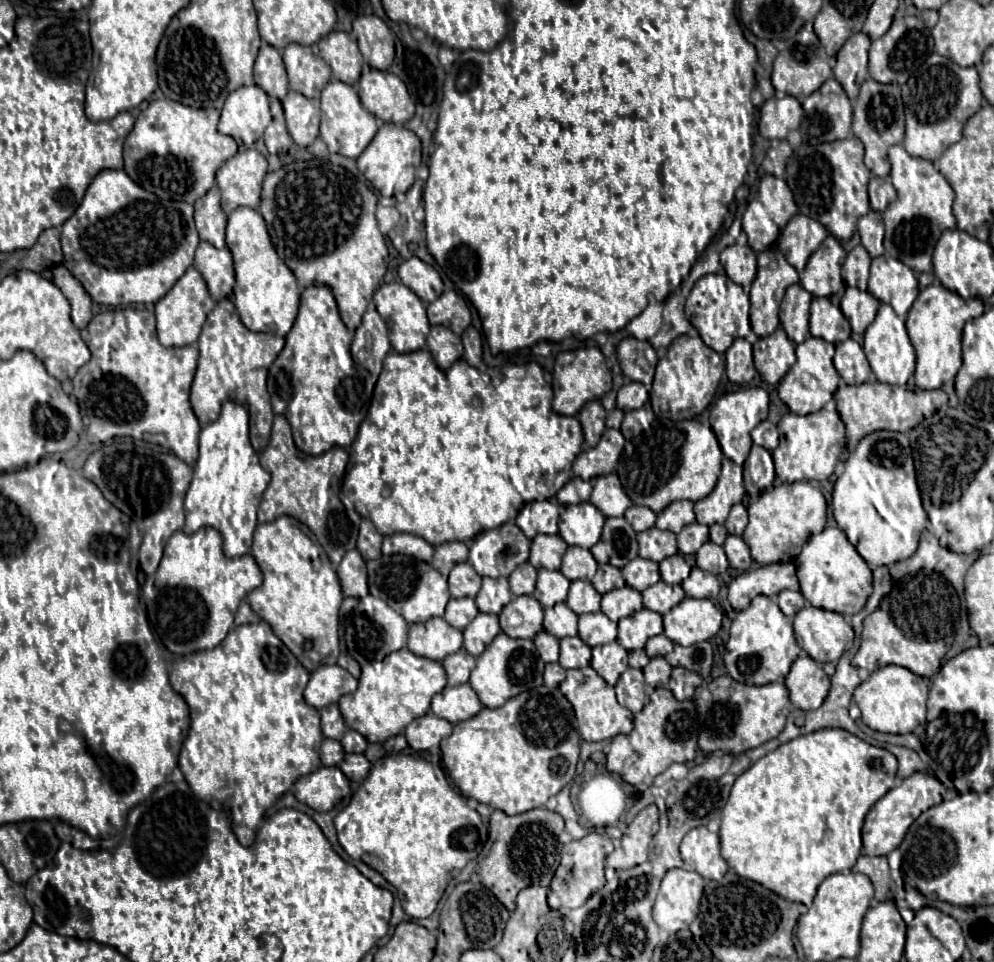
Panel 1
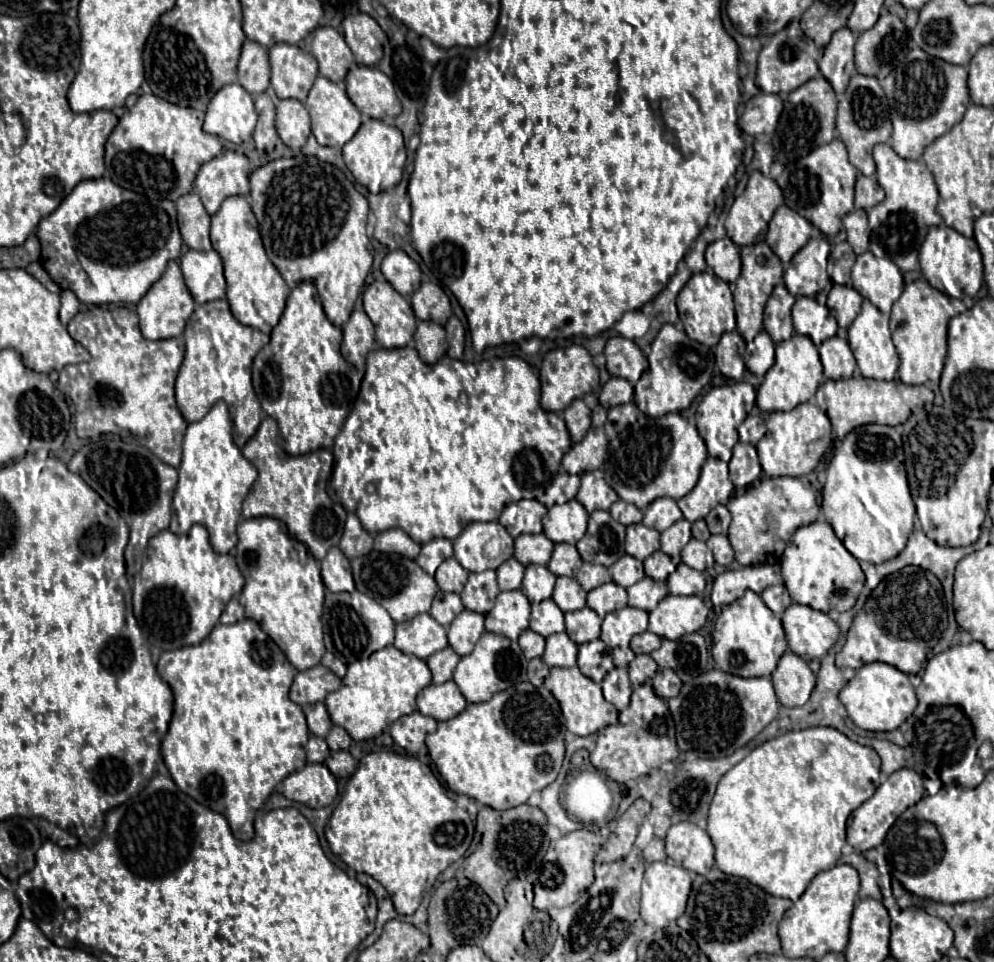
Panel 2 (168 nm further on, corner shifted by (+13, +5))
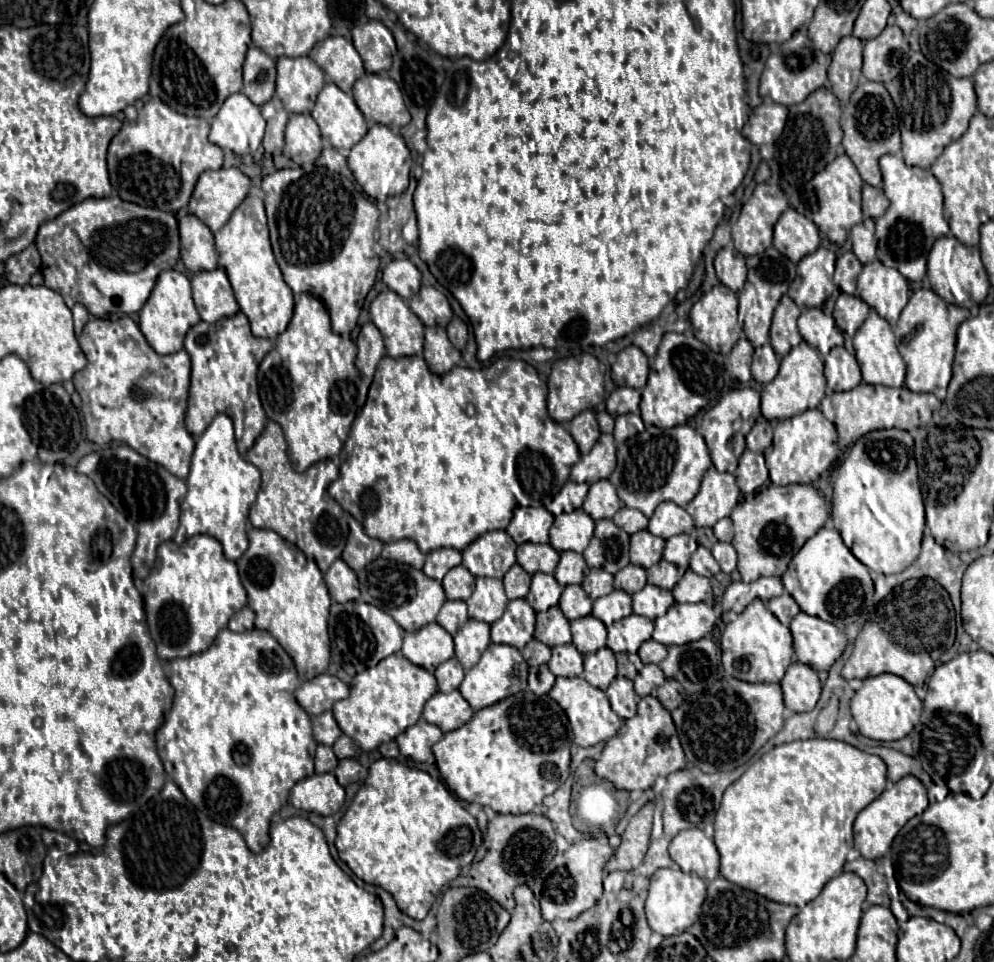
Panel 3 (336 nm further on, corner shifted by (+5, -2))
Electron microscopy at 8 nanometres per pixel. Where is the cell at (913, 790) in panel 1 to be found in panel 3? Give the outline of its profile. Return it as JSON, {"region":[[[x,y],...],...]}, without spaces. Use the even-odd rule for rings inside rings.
{"region":[[[905,776],[895,782],[889,790],[885,790],[879,798],[875,798],[867,808],[863,808],[853,824],[854,845],[863,858],[875,860],[881,858],[889,848],[897,832],[911,820],[913,816],[921,814],[927,808],[927,790],[915,776]]]}

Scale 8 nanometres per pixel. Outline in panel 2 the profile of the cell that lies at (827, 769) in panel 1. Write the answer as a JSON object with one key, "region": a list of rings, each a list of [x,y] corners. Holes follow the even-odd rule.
{"region":[[[809,727],[809,729],[801,729],[801,731],[789,731],[789,733],[783,733],[783,735],[775,737],[775,739],[769,739],[767,743],[755,747],[741,763],[737,763],[733,769],[729,769],[721,777],[721,781],[717,785],[717,793],[715,793],[715,797],[711,801],[711,807],[709,807],[707,833],[709,833],[709,837],[713,841],[713,847],[715,847],[715,863],[717,863],[717,867],[723,869],[723,873],[727,873],[727,875],[743,877],[743,879],[759,885],[761,889],[765,889],[767,893],[771,893],[775,897],[787,897],[791,901],[797,901],[803,895],[803,891],[809,885],[809,881],[819,871],[835,867],[835,863],[839,861],[841,847],[846,843],[847,817],[851,815],[851,811],[855,811],[863,801],[867,801],[875,793],[875,789],[881,783],[879,769],[881,769],[881,759],[875,753],[875,749],[851,741],[849,737],[845,737],[843,733],[839,733],[833,727]]]}

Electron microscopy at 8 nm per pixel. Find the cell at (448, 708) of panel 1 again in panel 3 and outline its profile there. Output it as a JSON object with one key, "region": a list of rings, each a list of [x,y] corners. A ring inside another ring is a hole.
{"region":[[[453,690],[449,694],[437,692],[427,700],[423,708],[423,718],[429,724],[439,726],[443,732],[451,732],[463,726],[465,722],[471,720],[471,716],[473,716],[473,710],[459,690]]]}

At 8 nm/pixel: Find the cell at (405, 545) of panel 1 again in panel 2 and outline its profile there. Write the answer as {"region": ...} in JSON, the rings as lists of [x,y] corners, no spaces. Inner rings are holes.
{"region":[[[387,529],[375,535],[375,549],[383,553],[399,553],[415,559],[419,555],[419,543],[415,543],[403,529]]]}

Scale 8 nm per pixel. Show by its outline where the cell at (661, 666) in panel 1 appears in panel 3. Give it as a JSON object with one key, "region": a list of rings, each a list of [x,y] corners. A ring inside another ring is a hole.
{"region":[[[647,664],[635,678],[635,692],[639,696],[649,696],[657,686],[665,682],[665,674],[657,664]]]}

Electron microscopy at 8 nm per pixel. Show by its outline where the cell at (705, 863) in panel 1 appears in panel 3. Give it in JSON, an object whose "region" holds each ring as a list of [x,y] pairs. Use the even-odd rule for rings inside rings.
{"region":[[[699,828],[681,830],[669,844],[669,856],[681,866],[683,872],[697,874],[703,880],[719,876],[719,852],[713,840]]]}

